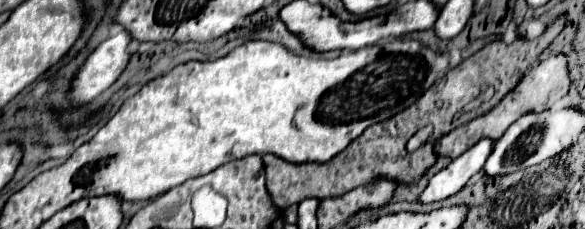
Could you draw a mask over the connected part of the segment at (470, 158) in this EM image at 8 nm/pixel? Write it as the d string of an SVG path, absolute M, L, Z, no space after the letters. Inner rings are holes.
M482 139L478 141L474 147L470 147L464 155L456 157L450 161L448 167L444 167L440 173L436 173L428 187L422 191L422 195L418 197L420 203L434 203L434 201L444 201L452 195L458 193L458 189L472 177L476 175L484 161L488 159L490 151L492 151L494 141L490 139Z

